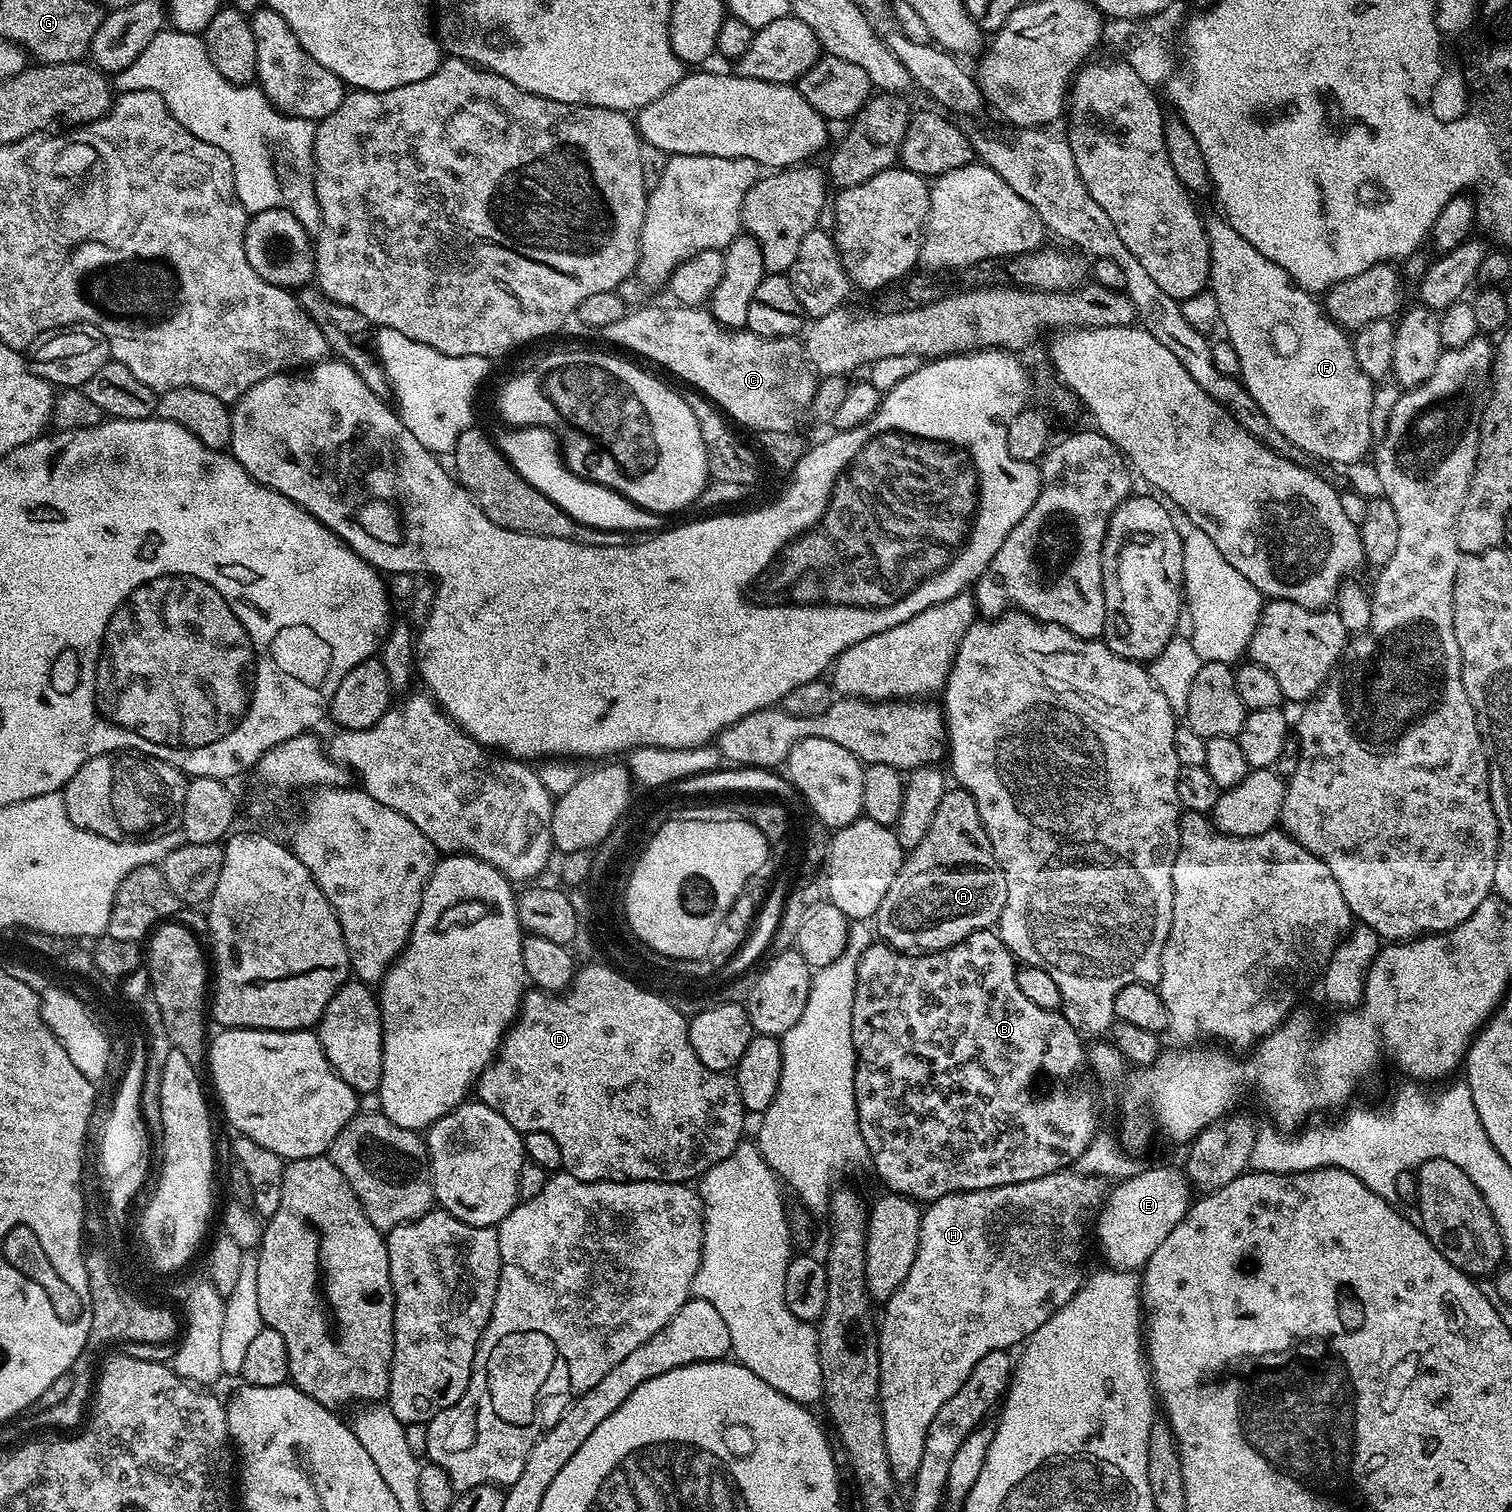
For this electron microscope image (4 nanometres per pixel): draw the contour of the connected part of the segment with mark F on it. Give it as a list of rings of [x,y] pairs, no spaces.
[[[1217,216],[1207,217],[1204,224],[1204,232],[1207,236],[1209,248],[1210,292],[1217,298],[1218,320],[1221,325],[1224,323],[1223,335],[1234,346],[1234,351],[1238,353],[1239,379],[1242,381],[1244,388],[1250,394],[1250,398],[1254,398],[1254,402],[1262,410],[1262,414],[1266,414],[1269,422],[1287,438],[1293,449],[1301,448],[1302,451],[1309,452],[1310,455],[1317,456],[1320,460],[1333,460],[1336,464],[1358,463],[1367,452],[1369,455],[1374,444],[1374,436],[1372,440],[1373,381],[1366,373],[1361,372],[1352,353],[1352,340],[1349,337],[1344,337],[1347,336],[1345,329],[1341,328],[1339,324],[1335,324],[1326,315],[1313,293],[1293,284],[1289,276],[1285,275],[1277,264],[1267,260],[1258,250],[1254,250],[1254,246],[1250,246],[1250,242],[1246,242],[1246,238],[1242,238],[1242,234],[1238,234],[1238,230],[1234,230],[1234,226],[1230,226],[1227,219]]]

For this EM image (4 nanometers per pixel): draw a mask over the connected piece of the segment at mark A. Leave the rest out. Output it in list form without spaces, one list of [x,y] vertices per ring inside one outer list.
[[[956,786],[945,791],[944,797],[938,802],[938,810],[934,810],[934,819],[930,821],[930,830],[926,830],[926,838],[922,838],[922,842],[918,842],[918,846],[914,846],[904,857],[904,864],[898,870],[898,874],[894,878],[894,882],[890,886],[890,890],[886,890],[886,898],[882,898],[882,906],[876,911],[874,917],[874,932],[883,943],[895,948],[898,952],[911,952],[919,954],[922,952],[937,952],[943,948],[954,946],[958,942],[962,942],[970,934],[975,932],[983,932],[991,929],[997,923],[1002,914],[1002,910],[1006,906],[1006,878],[1004,871],[1000,869],[1000,863],[996,861],[996,856],[992,853],[990,846],[990,838],[984,829],[982,818],[978,814],[978,806],[974,802],[974,798],[963,788]]]

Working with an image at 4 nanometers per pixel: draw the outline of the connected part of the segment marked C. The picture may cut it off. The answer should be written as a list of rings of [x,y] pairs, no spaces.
[[[671,306],[672,308],[640,308],[637,312],[629,311],[618,322],[614,322],[614,326],[606,326],[602,329],[602,336],[608,340],[613,340],[620,348],[629,348],[632,352],[637,352],[640,356],[645,356],[648,360],[653,360],[656,364],[661,364],[668,372],[673,372],[680,380],[685,380],[685,385],[691,386],[700,393],[701,396],[707,398],[711,403],[715,404],[729,421],[741,424],[744,428],[753,428],[756,434],[770,431],[784,431],[791,433],[796,427],[796,415],[799,414],[800,408],[804,410],[811,409],[812,400],[816,396],[816,385],[818,383],[817,373],[811,364],[808,363],[808,356],[804,353],[803,343],[796,336],[763,336],[762,334],[754,334],[747,330],[733,330],[725,328],[712,317],[711,311],[707,307],[686,308],[683,306]]]

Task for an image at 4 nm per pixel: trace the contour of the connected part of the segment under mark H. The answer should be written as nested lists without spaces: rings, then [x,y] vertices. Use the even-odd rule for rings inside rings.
[[[1075,1170],[1055,1172],[1049,1176],[1043,1176],[1030,1182],[1021,1184],[1007,1184],[988,1190],[977,1192],[952,1192],[931,1201],[923,1209],[920,1218],[920,1237],[918,1238],[918,1250],[914,1254],[914,1266],[910,1266],[910,1274],[902,1286],[883,1305],[884,1317],[878,1320],[878,1339],[880,1341],[880,1413],[884,1423],[884,1441],[886,1442],[886,1454],[890,1462],[892,1477],[897,1482],[915,1481],[916,1471],[922,1462],[922,1450],[926,1446],[926,1438],[930,1430],[930,1422],[934,1422],[934,1403],[932,1404],[932,1388],[940,1384],[943,1376],[956,1376],[952,1380],[953,1389],[960,1388],[966,1378],[970,1378],[970,1370],[978,1366],[986,1354],[994,1350],[1012,1350],[1023,1345],[1028,1337],[1047,1322],[1057,1305],[1065,1304],[1072,1295],[1079,1290],[1080,1285],[1086,1279],[1084,1272],[1084,1227],[1091,1225],[1094,1213],[1106,1199],[1105,1181],[1099,1176],[1080,1176]],[[912,1336],[916,1339],[916,1368],[912,1368]]]

